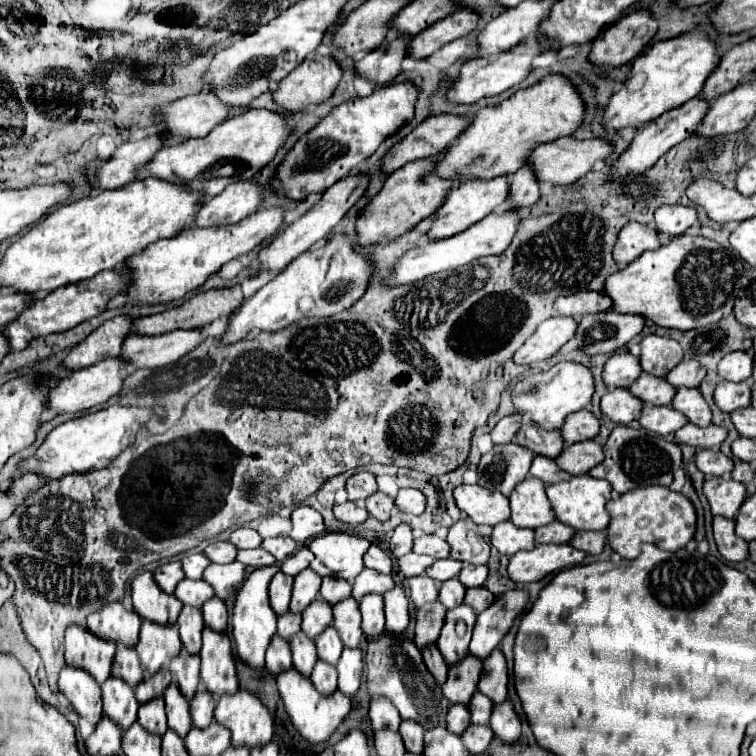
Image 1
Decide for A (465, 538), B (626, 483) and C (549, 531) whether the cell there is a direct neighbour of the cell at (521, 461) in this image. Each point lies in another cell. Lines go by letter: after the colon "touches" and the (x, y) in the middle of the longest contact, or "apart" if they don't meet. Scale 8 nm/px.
A: apart
B: apart
C: apart

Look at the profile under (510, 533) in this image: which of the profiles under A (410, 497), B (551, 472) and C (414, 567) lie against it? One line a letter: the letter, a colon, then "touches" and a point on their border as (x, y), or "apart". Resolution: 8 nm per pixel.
A: apart
B: apart
C: apart

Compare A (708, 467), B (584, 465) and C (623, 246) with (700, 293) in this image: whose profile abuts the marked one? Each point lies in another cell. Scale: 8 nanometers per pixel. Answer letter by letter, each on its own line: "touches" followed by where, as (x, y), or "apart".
A: apart
B: apart
C: touches (639, 256)

